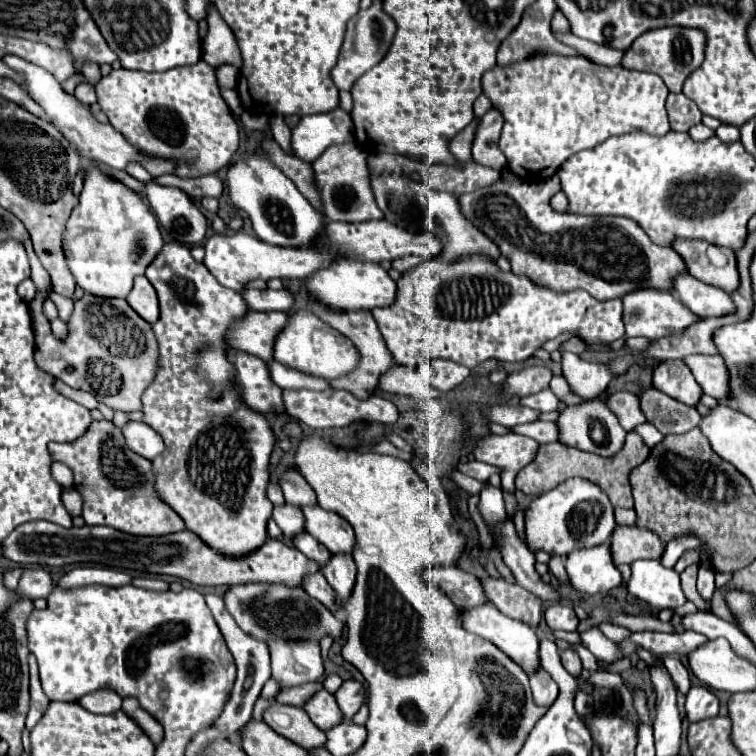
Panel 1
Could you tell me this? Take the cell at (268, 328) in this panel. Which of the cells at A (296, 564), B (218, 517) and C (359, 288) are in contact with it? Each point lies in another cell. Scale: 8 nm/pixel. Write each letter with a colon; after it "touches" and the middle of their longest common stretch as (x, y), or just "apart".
A: apart
B: touches (233, 325)
C: apart

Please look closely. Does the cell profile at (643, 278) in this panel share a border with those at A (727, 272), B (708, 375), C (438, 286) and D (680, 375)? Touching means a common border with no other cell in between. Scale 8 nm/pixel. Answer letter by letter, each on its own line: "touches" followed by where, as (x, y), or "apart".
A: touches (681, 257)
B: apart
C: touches (563, 293)
D: apart

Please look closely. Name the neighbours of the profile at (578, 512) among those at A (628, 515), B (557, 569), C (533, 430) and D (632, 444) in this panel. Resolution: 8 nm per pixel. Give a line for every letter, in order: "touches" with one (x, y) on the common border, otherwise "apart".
A: touches (614, 517)
B: touches (558, 554)
C: apart
D: touches (584, 478)

